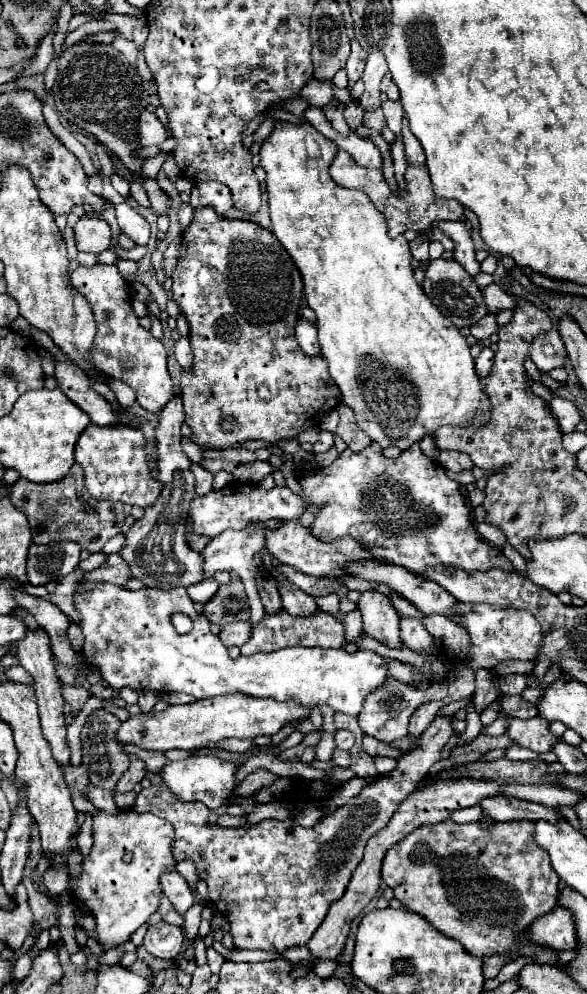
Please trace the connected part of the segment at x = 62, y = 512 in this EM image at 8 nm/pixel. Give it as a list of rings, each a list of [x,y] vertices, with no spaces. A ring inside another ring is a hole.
[[[74,464],[66,478],[60,482],[50,484],[36,484],[20,478],[12,486],[12,504],[24,512],[28,518],[30,530],[32,530],[32,542],[34,544],[48,544],[48,542],[60,542],[70,540],[86,548],[88,552],[100,552],[102,546],[116,534],[122,532],[124,526],[124,506],[120,502],[100,502],[92,500],[88,496],[88,490],[84,488],[84,472],[78,464]]]

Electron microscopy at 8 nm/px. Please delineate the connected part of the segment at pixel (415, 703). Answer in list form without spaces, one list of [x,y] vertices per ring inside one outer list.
[[[394,678],[388,680],[388,684],[376,692],[372,692],[366,702],[364,702],[364,708],[362,712],[358,714],[358,722],[360,722],[360,728],[364,730],[364,734],[380,740],[380,742],[394,742],[402,736],[408,734],[408,720],[412,716],[412,712],[426,700],[432,700],[432,694],[426,694],[422,690],[416,690],[412,686],[406,686]]]

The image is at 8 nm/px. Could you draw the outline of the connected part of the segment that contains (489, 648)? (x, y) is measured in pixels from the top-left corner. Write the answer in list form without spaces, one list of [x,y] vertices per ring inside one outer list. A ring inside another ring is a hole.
[[[456,604],[452,622],[462,626],[470,636],[468,668],[472,668],[474,672],[482,668],[494,670],[498,664],[508,660],[536,662],[538,658],[542,628],[538,620],[534,620],[532,612],[518,608],[500,608],[490,604]]]

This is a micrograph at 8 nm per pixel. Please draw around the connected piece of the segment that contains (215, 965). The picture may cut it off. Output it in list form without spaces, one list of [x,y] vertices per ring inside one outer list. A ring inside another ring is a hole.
[[[208,948],[208,950],[206,950],[206,962],[208,962],[210,970],[212,970],[214,974],[218,974],[220,966],[224,964],[224,958],[222,958],[222,954],[218,954],[214,948]]]

